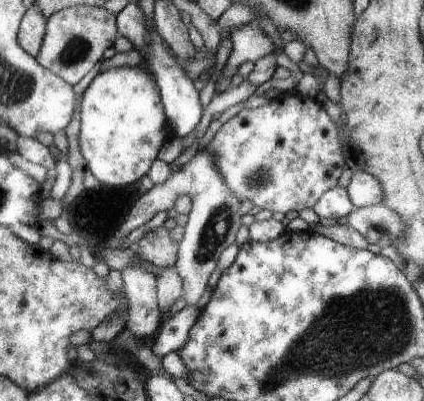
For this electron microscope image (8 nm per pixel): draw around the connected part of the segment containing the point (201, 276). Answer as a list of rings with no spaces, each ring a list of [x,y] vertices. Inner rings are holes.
[[[204,141],[194,157],[183,165],[182,170],[173,172],[166,183],[160,183],[155,187],[153,193],[147,192],[139,197],[122,223],[122,227],[116,231],[116,237],[126,237],[130,231],[148,223],[152,219],[152,214],[174,209],[180,195],[190,196],[192,209],[188,214],[189,219],[184,227],[183,238],[178,242],[178,259],[175,265],[176,271],[182,278],[183,296],[187,303],[185,307],[194,307],[198,303],[198,299],[206,291],[208,279],[217,268],[222,251],[232,243],[239,242],[238,230],[243,225],[242,215],[239,212],[242,201],[228,189],[223,172],[218,173],[218,171],[220,171],[219,161],[216,160],[216,155],[212,155],[209,145]]]

